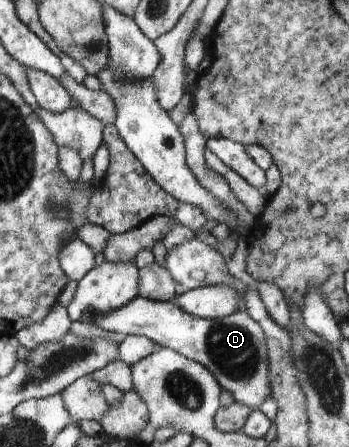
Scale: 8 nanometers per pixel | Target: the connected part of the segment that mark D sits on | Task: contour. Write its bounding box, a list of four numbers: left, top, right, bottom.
[90,296,272,411]

